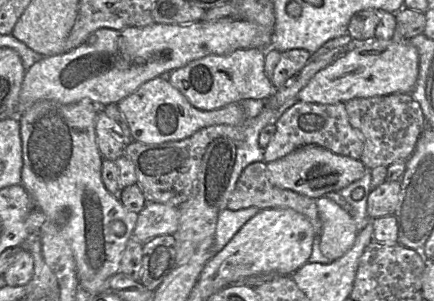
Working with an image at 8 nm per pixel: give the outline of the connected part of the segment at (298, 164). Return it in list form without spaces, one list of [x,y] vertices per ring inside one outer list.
[[[317,145],[302,146],[288,155],[267,164],[267,177],[276,187],[295,191],[318,199],[330,192],[338,192],[361,179],[367,167],[357,159],[333,153]]]

